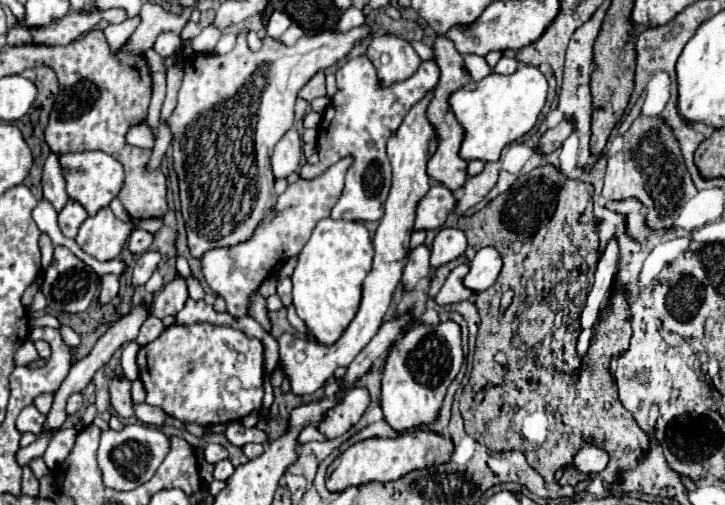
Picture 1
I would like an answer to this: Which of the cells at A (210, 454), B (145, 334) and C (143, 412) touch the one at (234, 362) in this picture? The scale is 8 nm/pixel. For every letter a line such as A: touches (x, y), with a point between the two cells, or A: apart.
A: apart
B: touches (155, 338)
C: touches (157, 407)

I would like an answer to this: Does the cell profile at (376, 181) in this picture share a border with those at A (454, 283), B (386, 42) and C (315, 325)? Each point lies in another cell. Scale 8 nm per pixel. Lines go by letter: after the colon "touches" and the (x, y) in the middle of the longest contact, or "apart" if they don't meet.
A: apart
B: touches (392, 83)
C: touches (346, 220)

